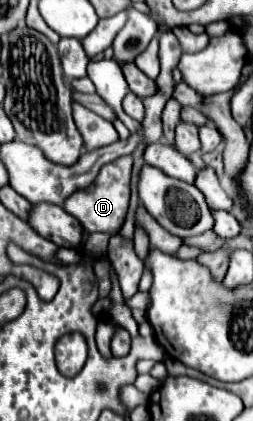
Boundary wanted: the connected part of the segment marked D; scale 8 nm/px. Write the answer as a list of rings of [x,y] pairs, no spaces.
[[[132,155],[118,157],[116,161],[104,165],[100,171],[102,173],[96,177],[96,185],[92,185],[92,189],[84,189],[84,193],[76,193],[76,197],[68,197],[68,205],[64,205],[64,211],[76,217],[88,233],[94,233],[94,231],[116,233],[128,211]]]

